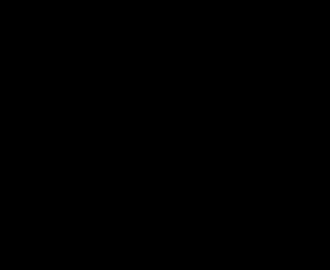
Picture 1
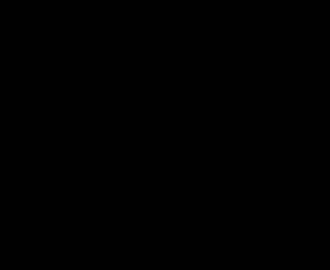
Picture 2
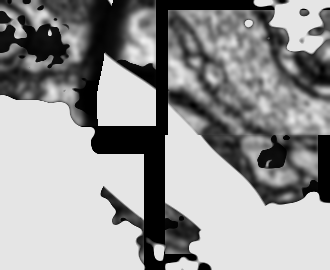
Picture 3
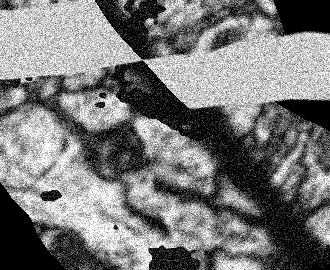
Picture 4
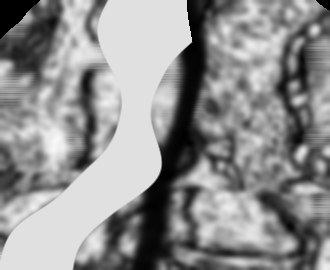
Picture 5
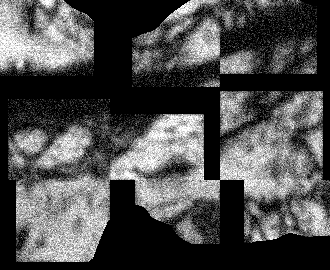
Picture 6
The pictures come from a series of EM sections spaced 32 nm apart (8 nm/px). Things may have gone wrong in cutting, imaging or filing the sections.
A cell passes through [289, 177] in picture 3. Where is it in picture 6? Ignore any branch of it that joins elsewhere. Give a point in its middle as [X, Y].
[74, 141]

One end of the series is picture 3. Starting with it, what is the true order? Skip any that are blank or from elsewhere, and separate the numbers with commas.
3, 5, 4, 6

